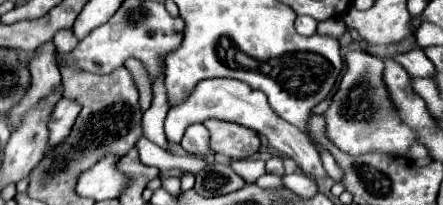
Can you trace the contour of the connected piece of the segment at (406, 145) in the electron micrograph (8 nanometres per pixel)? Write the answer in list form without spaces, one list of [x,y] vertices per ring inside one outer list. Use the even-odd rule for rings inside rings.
[[[350,50],[346,54],[346,72],[340,80],[330,106],[324,112],[326,136],[336,142],[336,146],[352,156],[378,152],[406,158],[412,144],[416,144],[416,132],[400,120],[398,110],[384,84],[384,62],[380,56],[368,54],[364,50]]]

